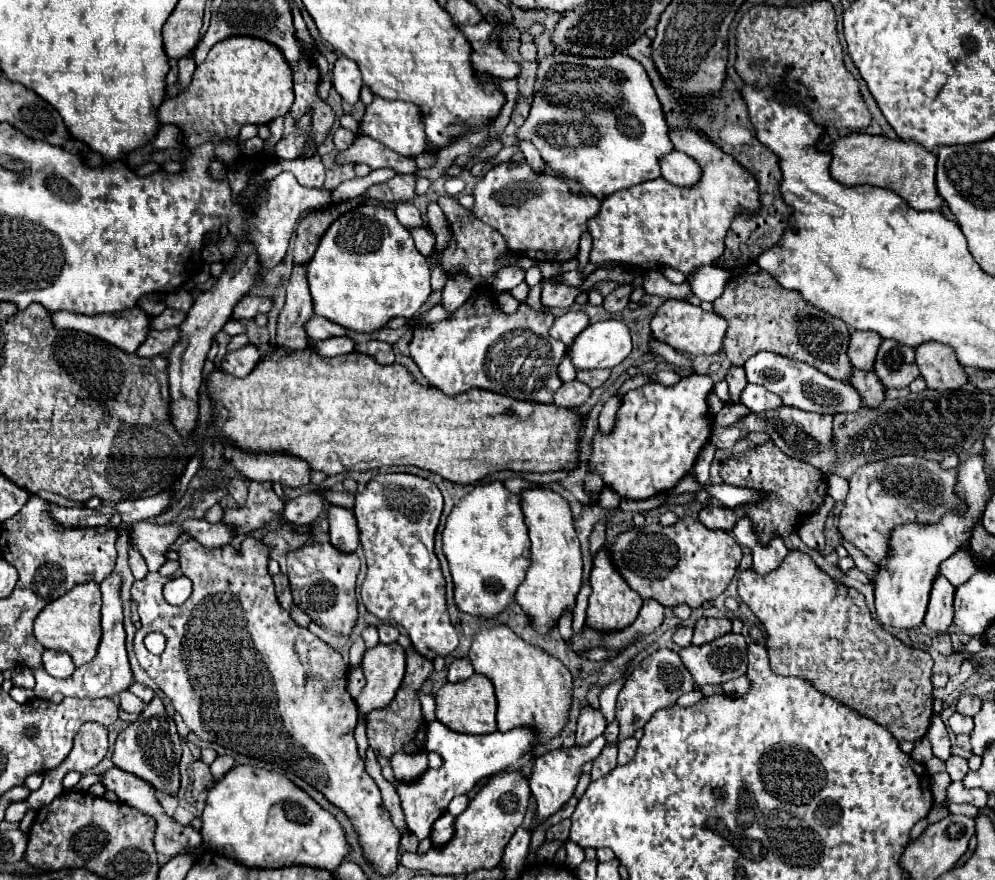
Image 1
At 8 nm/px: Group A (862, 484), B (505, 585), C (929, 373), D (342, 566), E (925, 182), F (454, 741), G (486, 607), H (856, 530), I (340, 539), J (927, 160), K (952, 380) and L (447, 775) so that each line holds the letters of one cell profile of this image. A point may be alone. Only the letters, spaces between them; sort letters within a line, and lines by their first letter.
A H
B G
C K
D
E J
F L
I

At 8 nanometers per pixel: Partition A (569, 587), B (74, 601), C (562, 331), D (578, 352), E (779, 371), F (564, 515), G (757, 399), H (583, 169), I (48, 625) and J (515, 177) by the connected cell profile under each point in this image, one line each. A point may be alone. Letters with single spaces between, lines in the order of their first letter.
A F
B I
C
D
E
G
H
J

